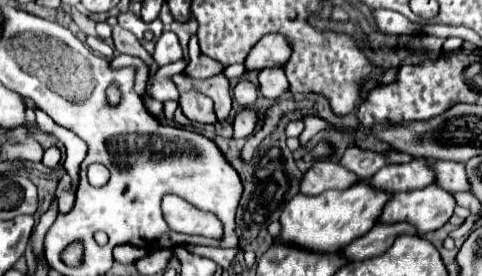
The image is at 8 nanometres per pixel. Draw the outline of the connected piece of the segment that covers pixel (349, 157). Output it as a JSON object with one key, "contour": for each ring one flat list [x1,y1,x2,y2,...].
{"contour":[[351,145,347,147,347,151,343,153,339,165,345,167,347,171,355,173,357,179,361,181,369,181,375,171,379,171,381,167,385,167,387,163,407,163,411,161,411,155,403,155,403,153,373,153,373,151,359,151,359,147]]}

